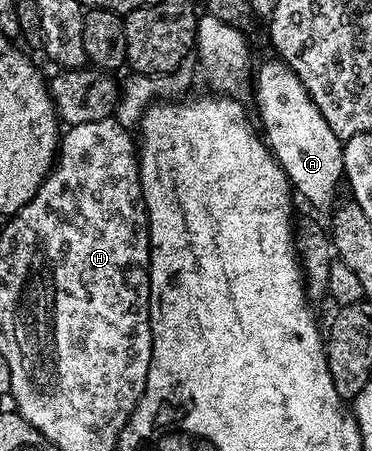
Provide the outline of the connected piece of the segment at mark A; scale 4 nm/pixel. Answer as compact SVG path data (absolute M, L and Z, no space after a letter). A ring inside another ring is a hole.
M275 61L262 63L260 71L254 74L263 141L299 197L301 194L312 206L331 207L337 201L336 189L345 181L344 142L334 136L334 128L326 124L326 116L322 116L318 104L314 104L310 92L291 66Z

